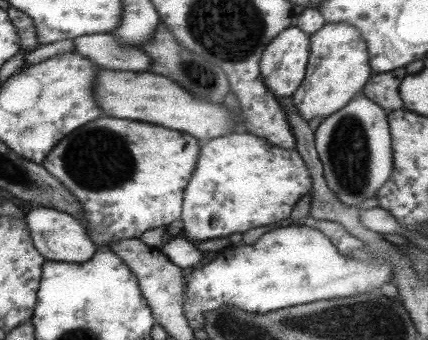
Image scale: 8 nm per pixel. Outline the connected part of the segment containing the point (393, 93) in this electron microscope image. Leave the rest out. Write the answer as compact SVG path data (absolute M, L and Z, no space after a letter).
M395 69L389 73L373 73L371 79L364 85L362 94L379 103L386 111L401 109L403 101L399 97L399 85L407 75L405 69Z

